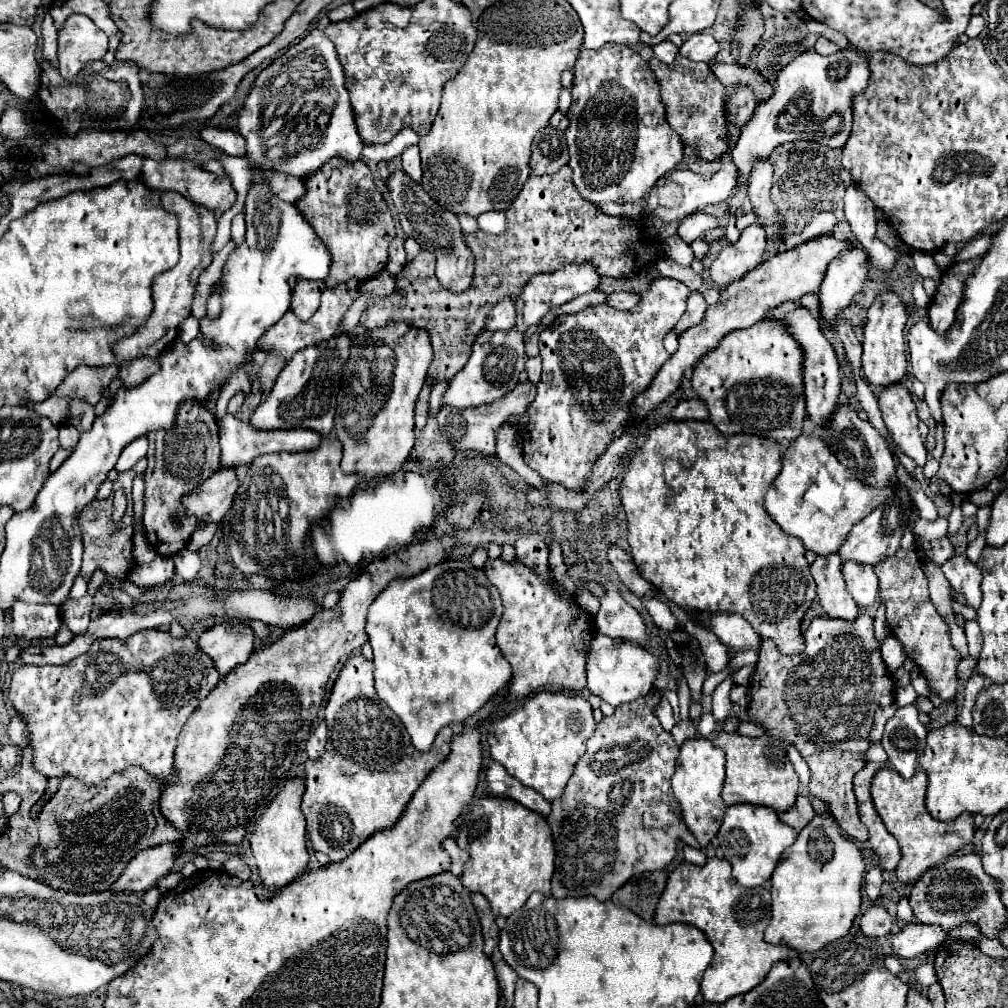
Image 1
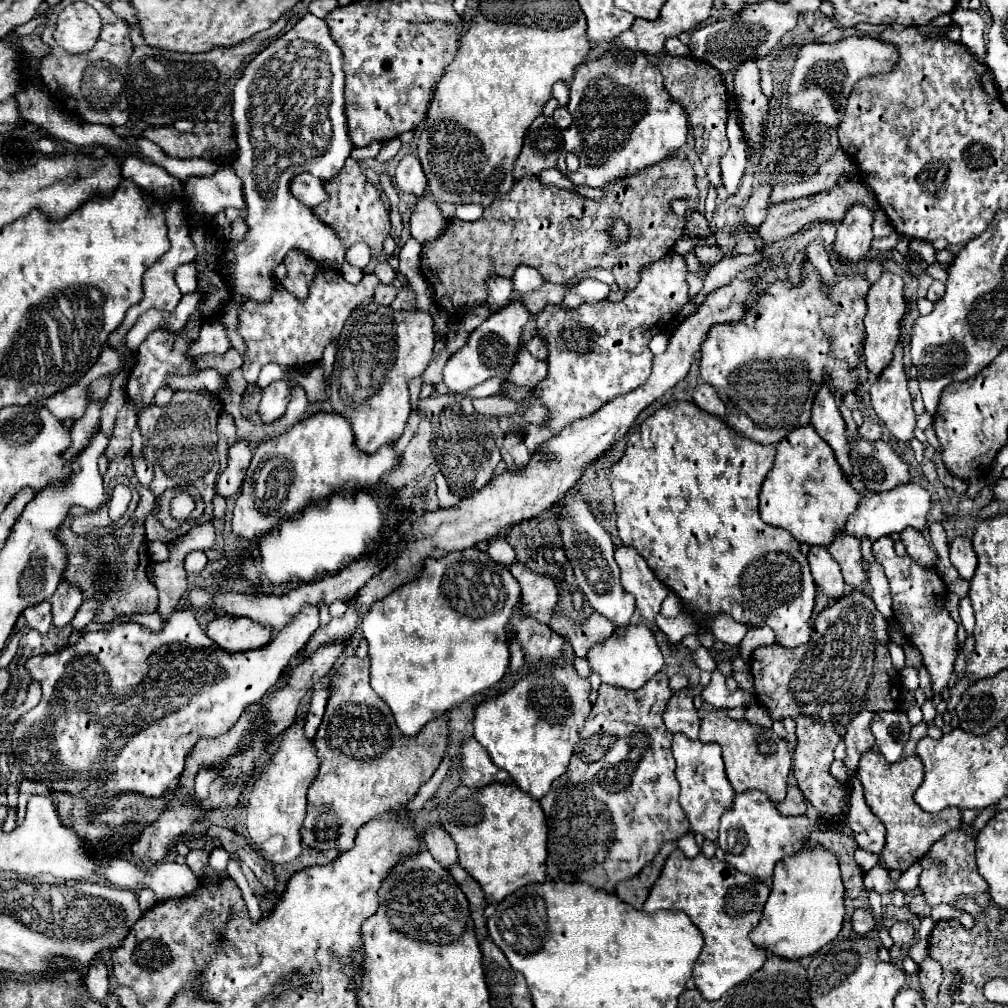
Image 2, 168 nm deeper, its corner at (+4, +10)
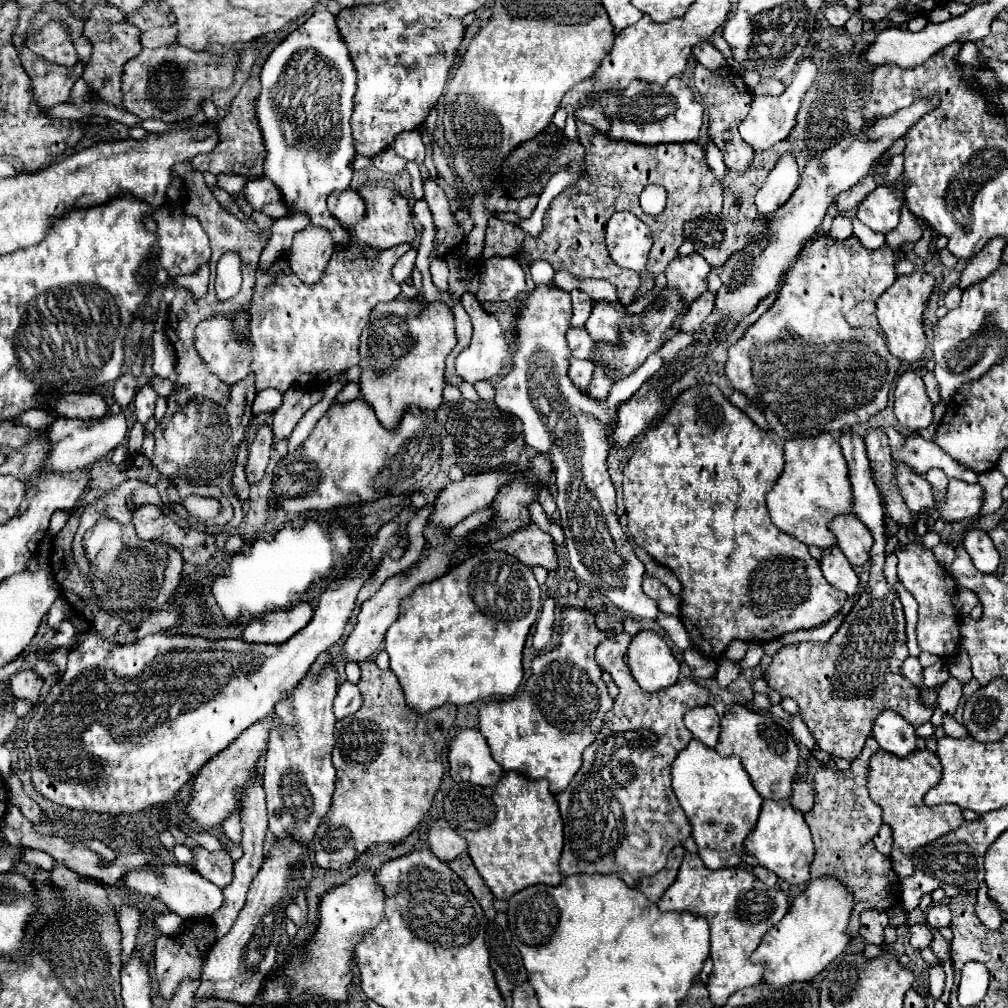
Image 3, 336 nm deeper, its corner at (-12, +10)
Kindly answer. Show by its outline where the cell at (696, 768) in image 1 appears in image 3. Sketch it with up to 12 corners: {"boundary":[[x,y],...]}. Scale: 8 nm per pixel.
{"boundary":[[692,740],[672,788],[698,856],[738,868],[762,798],[738,756]]}

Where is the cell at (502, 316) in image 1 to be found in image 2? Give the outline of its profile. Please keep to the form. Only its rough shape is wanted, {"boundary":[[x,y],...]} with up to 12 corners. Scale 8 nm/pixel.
{"boundary":[[488,280],[490,312],[500,312],[512,294],[512,280]]}

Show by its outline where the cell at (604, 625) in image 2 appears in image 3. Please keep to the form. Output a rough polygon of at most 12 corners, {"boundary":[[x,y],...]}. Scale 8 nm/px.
{"boundary":[[620,632],[620,694],[556,802],[562,874],[660,872],[690,836],[670,786],[692,680],[644,692]]}

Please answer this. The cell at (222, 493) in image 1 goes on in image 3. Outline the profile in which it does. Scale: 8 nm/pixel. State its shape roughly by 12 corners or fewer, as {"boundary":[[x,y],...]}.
{"boundary":[[262,424],[248,450],[246,474],[260,482],[270,460],[272,428]]}

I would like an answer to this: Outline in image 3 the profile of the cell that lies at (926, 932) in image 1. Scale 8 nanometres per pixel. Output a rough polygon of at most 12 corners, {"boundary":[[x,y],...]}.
{"boundary":[[926,924],[910,926],[910,944],[918,952],[932,942]]}

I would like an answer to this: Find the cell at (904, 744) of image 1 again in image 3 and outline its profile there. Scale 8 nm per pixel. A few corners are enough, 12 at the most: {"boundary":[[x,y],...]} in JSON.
{"boundary":[[896,712],[874,720],[880,750],[900,758],[914,752],[914,728]]}

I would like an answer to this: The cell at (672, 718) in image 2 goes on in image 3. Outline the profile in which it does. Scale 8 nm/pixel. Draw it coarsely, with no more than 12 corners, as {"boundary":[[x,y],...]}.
{"boundary":[[700,706],[684,716],[694,740],[716,746],[720,718],[712,706]]}

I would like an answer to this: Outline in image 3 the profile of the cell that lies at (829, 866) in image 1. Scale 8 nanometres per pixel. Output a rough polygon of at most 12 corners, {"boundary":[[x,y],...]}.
{"boundary":[[814,880],[752,962],[784,990],[848,946],[852,894]]}

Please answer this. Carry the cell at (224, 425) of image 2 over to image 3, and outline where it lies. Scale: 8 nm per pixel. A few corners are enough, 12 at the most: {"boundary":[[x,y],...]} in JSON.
{"boundary":[[246,442],[240,444],[238,464],[232,476],[234,496],[246,502],[250,482],[246,480]]}

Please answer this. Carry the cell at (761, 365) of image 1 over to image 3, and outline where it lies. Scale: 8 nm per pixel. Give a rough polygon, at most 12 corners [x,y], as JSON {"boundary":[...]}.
{"boundary":[[820,236],[730,346],[782,440],[886,408],[902,248]]}

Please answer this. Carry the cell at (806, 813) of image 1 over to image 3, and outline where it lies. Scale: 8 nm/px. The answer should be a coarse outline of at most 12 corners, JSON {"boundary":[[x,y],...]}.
{"boundary":[[796,778],[792,806],[806,814],[814,804],[814,788]]}

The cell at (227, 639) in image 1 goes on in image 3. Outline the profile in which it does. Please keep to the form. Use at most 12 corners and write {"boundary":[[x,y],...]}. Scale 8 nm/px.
{"boundary":[[312,604],[254,618],[244,642],[282,644],[312,620]]}

